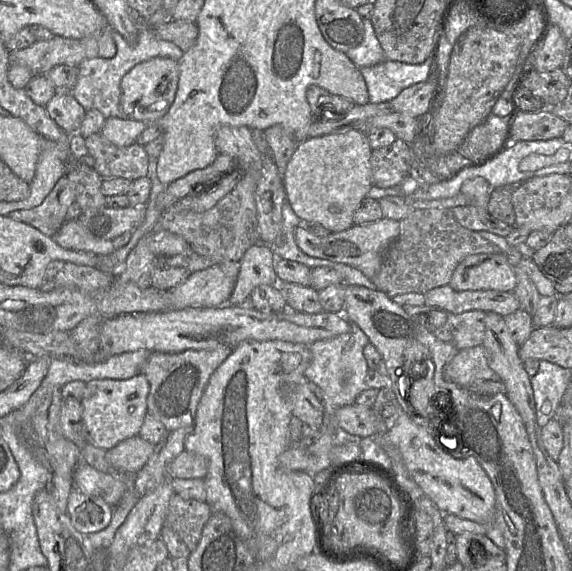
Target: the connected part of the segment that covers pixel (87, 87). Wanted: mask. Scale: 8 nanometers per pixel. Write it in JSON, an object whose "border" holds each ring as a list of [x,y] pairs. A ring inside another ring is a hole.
{"border":[[[152,27],[140,28],[135,44],[129,44],[117,31],[112,31],[116,45],[116,54],[112,58],[92,58],[82,61],[79,66],[79,76],[76,85],[70,90],[75,98],[81,98],[82,93],[89,93],[93,99],[94,108],[101,111],[104,118],[127,118],[120,106],[121,80],[133,67],[152,58],[170,58],[179,61],[183,51],[173,42],[161,39]]]}

